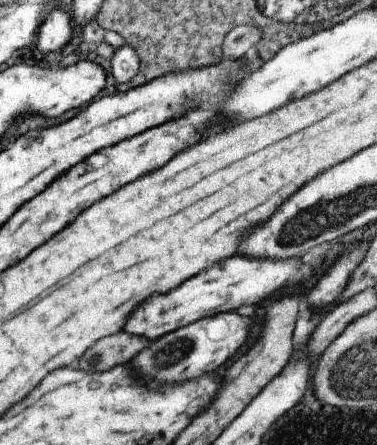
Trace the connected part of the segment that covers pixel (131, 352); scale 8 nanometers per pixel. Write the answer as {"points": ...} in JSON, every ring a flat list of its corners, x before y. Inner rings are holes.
{"points":[[121,330,114,335,101,338,79,358,79,370,87,372,105,372,113,366,127,364,151,341,145,337,131,336]]}

